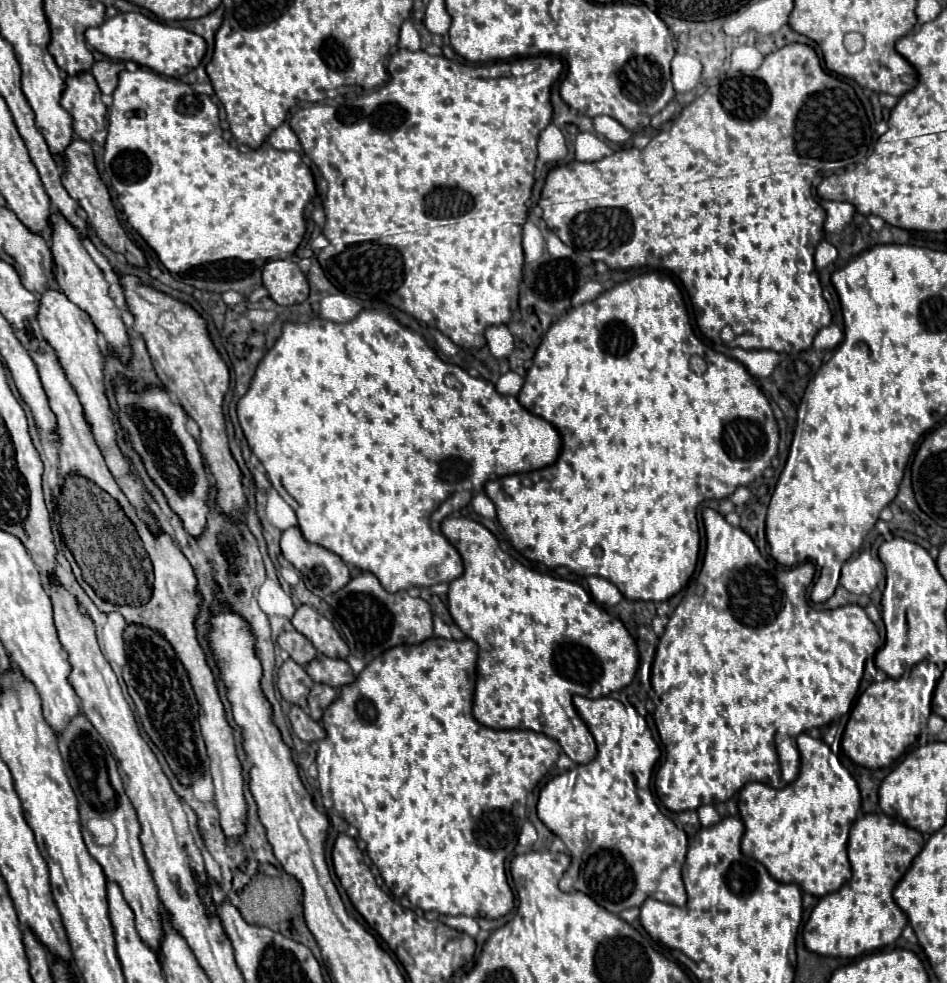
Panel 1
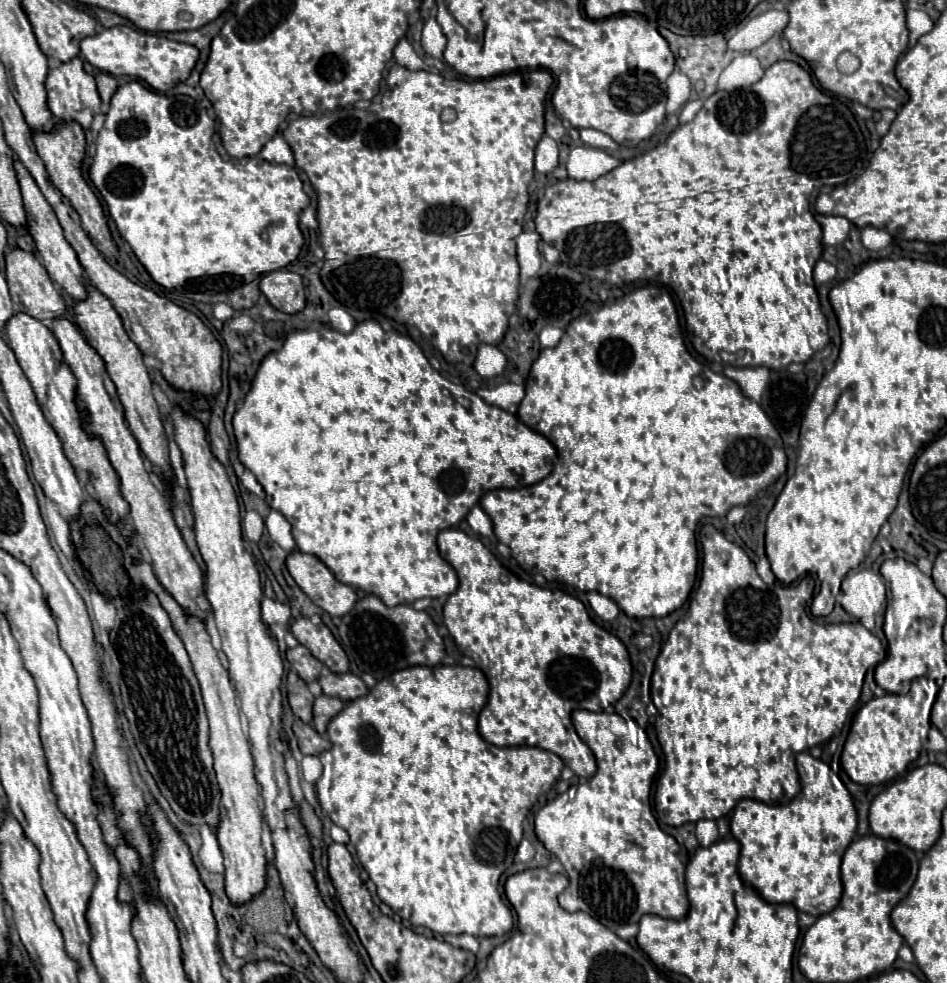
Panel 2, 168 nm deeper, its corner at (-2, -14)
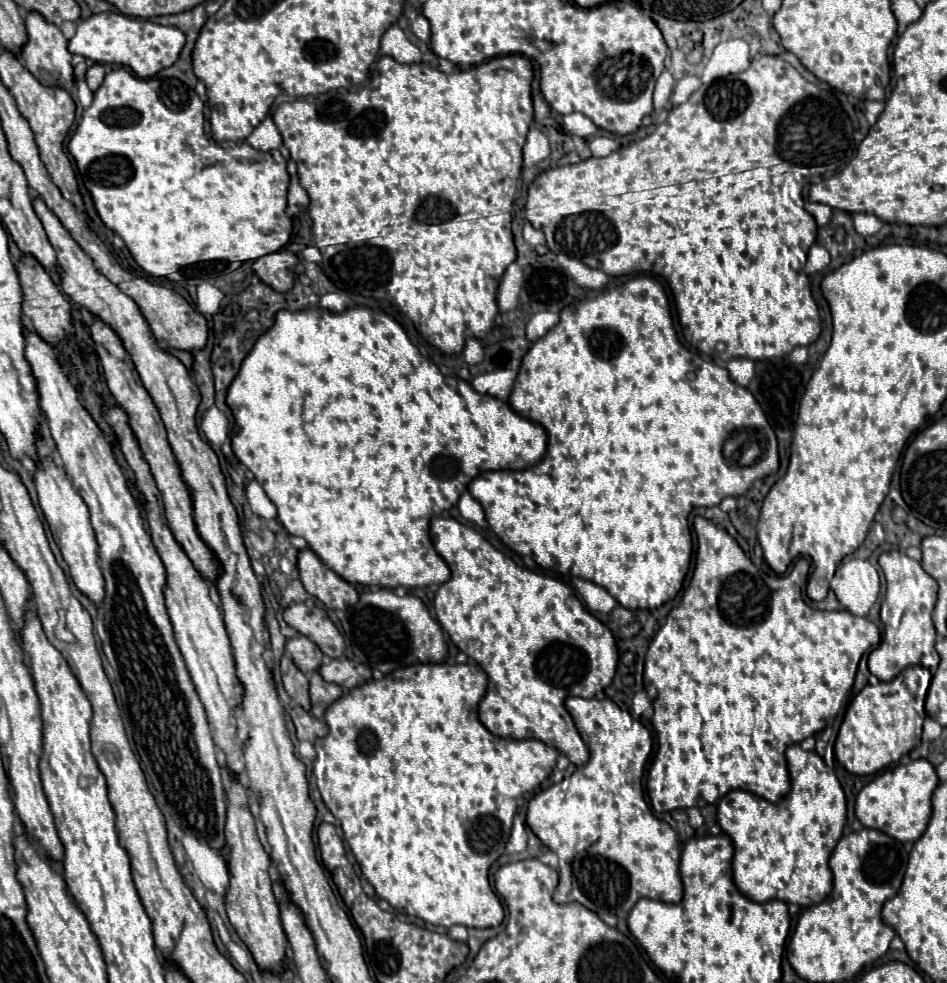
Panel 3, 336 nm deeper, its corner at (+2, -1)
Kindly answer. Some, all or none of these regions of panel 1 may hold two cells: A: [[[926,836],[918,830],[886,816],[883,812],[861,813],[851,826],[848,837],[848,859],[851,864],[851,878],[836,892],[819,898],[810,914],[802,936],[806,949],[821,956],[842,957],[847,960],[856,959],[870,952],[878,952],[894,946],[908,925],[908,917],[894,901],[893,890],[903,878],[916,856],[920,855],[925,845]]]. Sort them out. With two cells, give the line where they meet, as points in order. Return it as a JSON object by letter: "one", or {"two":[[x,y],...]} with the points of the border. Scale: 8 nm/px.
{"A":"one"}

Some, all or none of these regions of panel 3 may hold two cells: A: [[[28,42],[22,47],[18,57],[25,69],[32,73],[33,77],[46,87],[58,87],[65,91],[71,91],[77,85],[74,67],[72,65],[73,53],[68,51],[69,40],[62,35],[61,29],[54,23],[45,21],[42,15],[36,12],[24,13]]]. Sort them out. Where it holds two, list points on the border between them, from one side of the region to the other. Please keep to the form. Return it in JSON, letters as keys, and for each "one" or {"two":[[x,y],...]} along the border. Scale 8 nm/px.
{"A":"one"}

